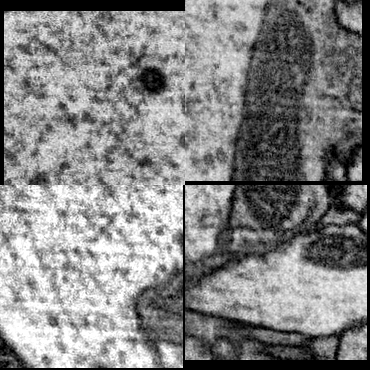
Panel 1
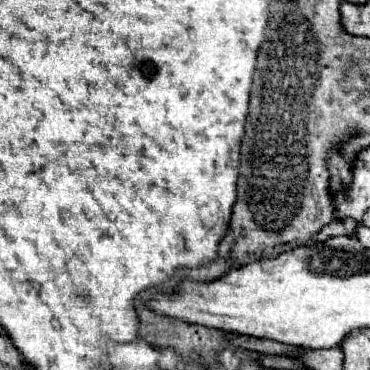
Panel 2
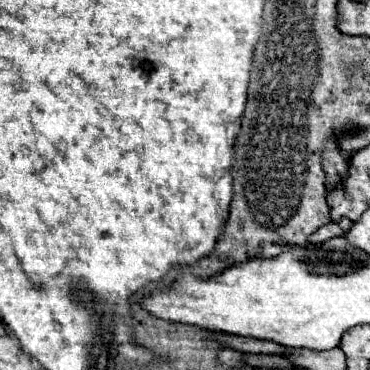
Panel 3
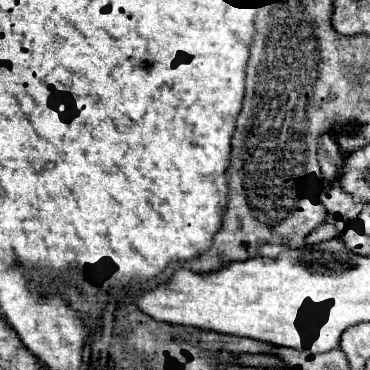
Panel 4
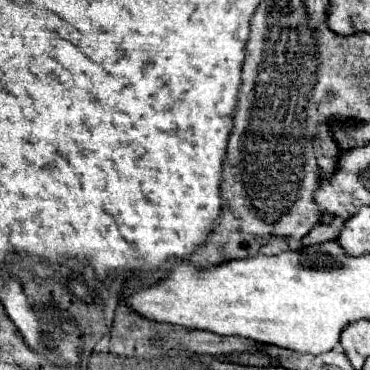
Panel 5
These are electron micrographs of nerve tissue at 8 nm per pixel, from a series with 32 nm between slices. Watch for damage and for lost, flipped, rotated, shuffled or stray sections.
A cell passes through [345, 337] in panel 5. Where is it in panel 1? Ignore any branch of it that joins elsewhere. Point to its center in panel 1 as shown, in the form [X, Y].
[357, 344]

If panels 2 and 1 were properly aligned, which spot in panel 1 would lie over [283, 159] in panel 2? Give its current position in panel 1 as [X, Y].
[275, 155]

